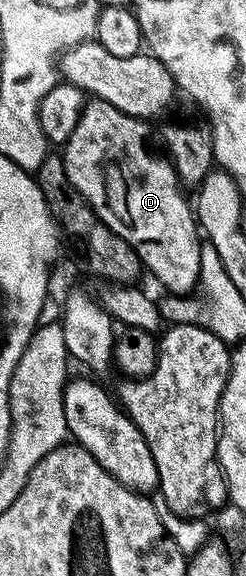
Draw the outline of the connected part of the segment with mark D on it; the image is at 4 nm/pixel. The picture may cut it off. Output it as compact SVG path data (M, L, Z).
M91 98L82 111L76 129L72 129L72 137L64 144L62 164L68 173L68 181L97 213L99 220L113 234L122 236L131 248L139 247L142 250L143 257L150 259L146 263L147 269L172 294L186 295L194 286L199 286L200 261L197 257L170 258L174 255L174 246L182 239L182 226L185 225L186 218L189 215L191 218L192 203L182 196L183 188L175 176L173 166L165 158L153 159L146 152L146 127L143 120L125 115L104 100Z

